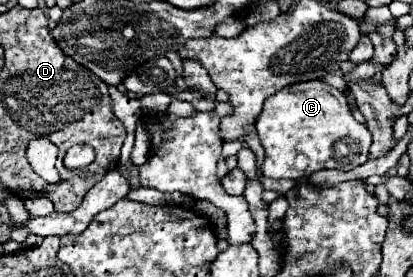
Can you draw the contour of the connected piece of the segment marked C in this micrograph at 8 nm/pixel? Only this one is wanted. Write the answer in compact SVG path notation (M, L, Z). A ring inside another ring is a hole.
M307 81L297 83L291 87L281 89L279 93L271 95L263 111L255 123L261 145L265 149L265 161L261 165L261 173L271 179L301 179L309 177L315 171L321 169L339 169L339 171L351 171L367 161L367 153L371 147L371 133L363 123L357 123L355 117L349 111L347 99L343 93L327 89L321 81ZM297 157L303 157L303 167L297 165Z

